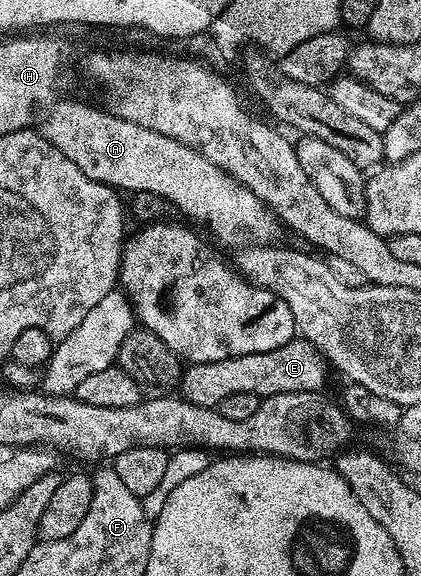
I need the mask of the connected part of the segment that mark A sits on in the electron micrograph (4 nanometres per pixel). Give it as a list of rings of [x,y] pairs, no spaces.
[[[56,100],[50,103],[47,112],[41,118],[43,138],[69,156],[89,180],[114,186],[120,192],[135,190],[136,195],[152,194],[162,201],[164,198],[185,217],[204,222],[227,246],[269,246],[276,241],[281,223],[274,212],[232,174],[217,168],[213,160],[205,160],[201,152],[169,136],[161,136],[161,132],[119,118],[110,109],[97,110],[85,102]]]

